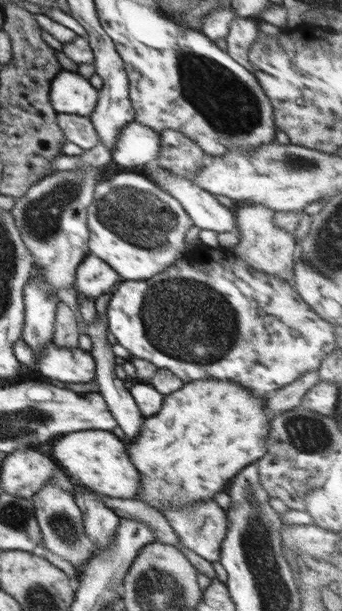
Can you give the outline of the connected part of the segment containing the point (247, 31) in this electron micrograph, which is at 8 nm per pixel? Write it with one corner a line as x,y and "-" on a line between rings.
236,17
230,23
228,35
225,38
229,56
250,71
253,67
249,62
248,52
259,35
257,23
248,20
247,17

